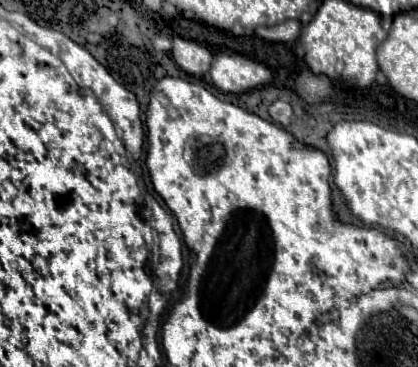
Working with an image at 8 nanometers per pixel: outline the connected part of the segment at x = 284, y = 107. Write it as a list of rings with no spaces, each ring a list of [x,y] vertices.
[[[277,99],[275,103],[271,103],[269,115],[271,115],[273,121],[281,123],[283,127],[289,127],[289,125],[293,123],[293,109],[291,109],[291,105],[285,103],[285,101],[279,101],[279,99]]]

